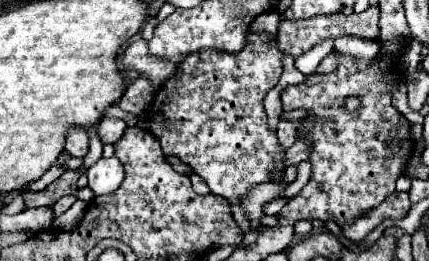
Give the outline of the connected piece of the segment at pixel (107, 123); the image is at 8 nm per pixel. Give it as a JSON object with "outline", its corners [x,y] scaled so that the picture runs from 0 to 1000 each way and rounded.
{"outline":[[[240,452],[235,467],[231,467],[231,483],[226,483],[226,513],[231,513],[231,536],[240,544],[240,552],[268,552],[277,529],[282,529],[282,513],[287,513],[287,498],[296,490],[296,475],[287,467],[287,460],[273,460],[273,452]]]}

